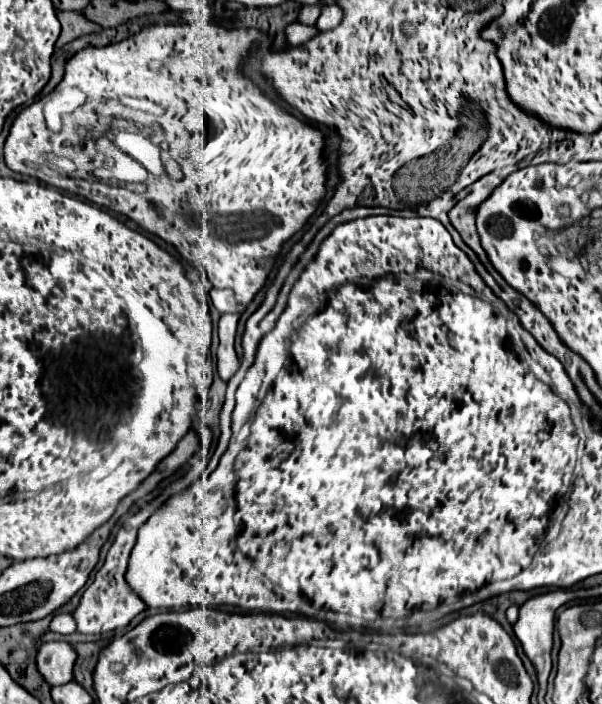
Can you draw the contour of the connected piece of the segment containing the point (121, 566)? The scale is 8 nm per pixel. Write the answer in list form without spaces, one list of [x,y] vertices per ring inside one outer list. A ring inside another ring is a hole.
[[[186,473],[186,475],[182,477],[182,483],[172,483],[172,485],[168,487],[168,491],[164,491],[162,495],[158,495],[156,499],[152,499],[150,503],[146,503],[144,507],[140,507],[140,509],[136,511],[136,515],[126,517],[126,521],[124,521],[122,527],[118,529],[116,539],[114,539],[114,543],[112,543],[112,547],[110,547],[110,551],[108,551],[108,555],[106,555],[106,563],[104,563],[102,569],[96,573],[94,583],[84,591],[82,599],[80,599],[80,605],[78,605],[76,611],[72,613],[74,619],[76,619],[76,623],[78,623],[78,631],[80,631],[80,633],[106,633],[106,631],[114,631],[114,629],[120,629],[120,627],[124,629],[140,611],[144,611],[146,605],[142,603],[140,597],[136,597],[136,595],[128,589],[128,585],[126,585],[126,581],[124,581],[128,557],[130,557],[130,551],[132,551],[134,541],[136,541],[136,531],[138,531],[138,527],[154,513],[154,509],[158,509],[158,507],[162,505],[162,501],[164,501],[170,493],[188,487],[190,481],[192,481],[192,477]]]

